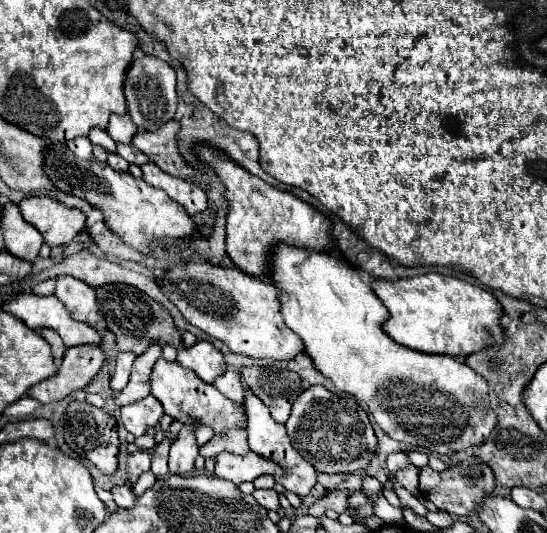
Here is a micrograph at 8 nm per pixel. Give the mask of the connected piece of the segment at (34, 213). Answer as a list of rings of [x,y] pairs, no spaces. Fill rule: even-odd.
[[[30,196],[20,204],[20,212],[50,246],[72,242],[86,226],[86,216],[78,208],[68,208],[48,196]]]

